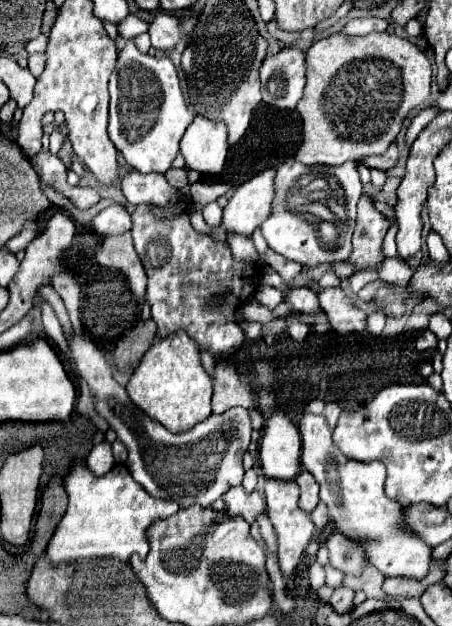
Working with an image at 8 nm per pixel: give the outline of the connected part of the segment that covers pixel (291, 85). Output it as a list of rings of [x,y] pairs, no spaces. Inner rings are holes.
[[[283,48],[261,64],[263,102],[281,110],[293,110],[305,88],[305,52]]]

